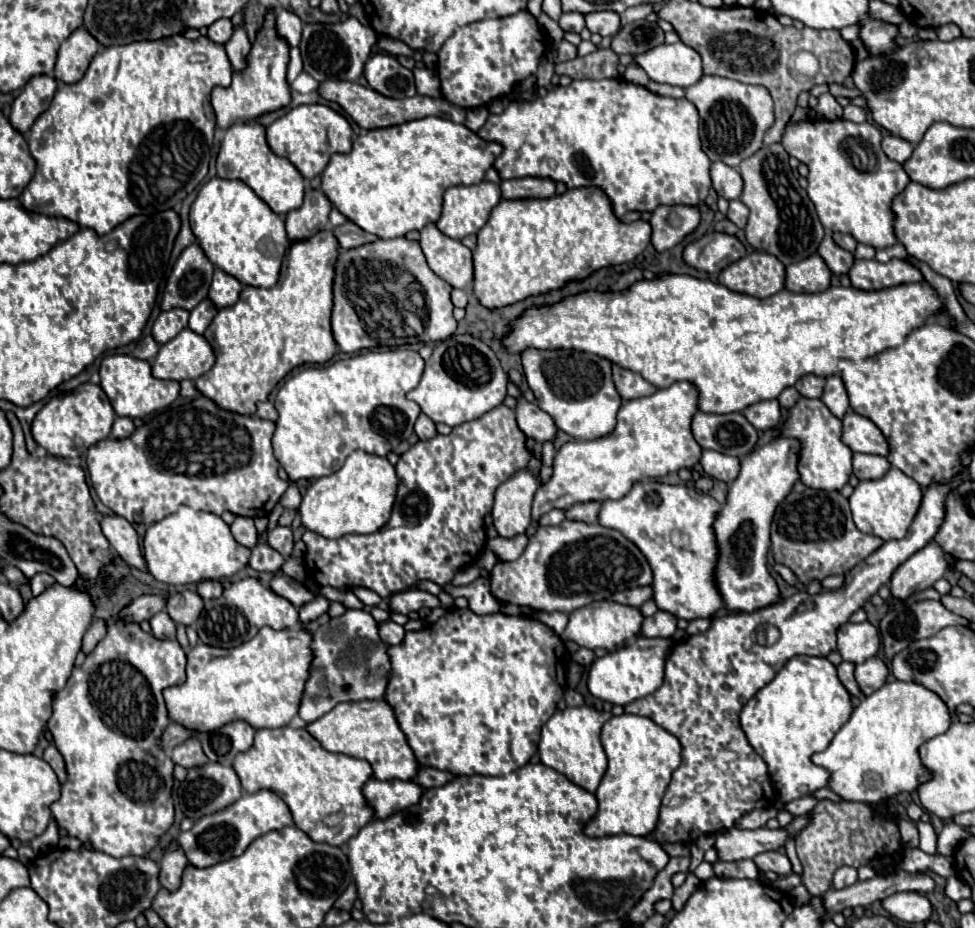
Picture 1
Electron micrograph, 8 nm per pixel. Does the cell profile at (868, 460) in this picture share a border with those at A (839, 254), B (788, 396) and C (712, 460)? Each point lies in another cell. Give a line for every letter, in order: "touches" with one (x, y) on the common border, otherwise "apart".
A: apart
B: apart
C: apart

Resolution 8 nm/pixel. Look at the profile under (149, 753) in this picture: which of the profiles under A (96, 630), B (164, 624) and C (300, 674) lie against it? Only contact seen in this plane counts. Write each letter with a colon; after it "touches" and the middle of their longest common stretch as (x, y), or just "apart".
A: touches (101, 639)
B: touches (160, 638)
C: touches (174, 685)

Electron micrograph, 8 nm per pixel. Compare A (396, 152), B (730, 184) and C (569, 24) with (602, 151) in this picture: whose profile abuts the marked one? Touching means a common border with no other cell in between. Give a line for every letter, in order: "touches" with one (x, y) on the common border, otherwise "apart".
A: touches (495, 142)
B: touches (710, 175)
C: apart

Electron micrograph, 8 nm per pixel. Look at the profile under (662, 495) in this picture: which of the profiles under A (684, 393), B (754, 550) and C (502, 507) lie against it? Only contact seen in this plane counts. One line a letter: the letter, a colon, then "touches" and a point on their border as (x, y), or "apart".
A: touches (630, 489)
B: touches (717, 558)
C: apart

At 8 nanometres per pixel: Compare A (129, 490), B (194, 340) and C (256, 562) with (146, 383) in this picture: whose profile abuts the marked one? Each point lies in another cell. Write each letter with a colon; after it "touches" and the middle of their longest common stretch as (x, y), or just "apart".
A: touches (162, 408)
B: touches (159, 377)
C: apart

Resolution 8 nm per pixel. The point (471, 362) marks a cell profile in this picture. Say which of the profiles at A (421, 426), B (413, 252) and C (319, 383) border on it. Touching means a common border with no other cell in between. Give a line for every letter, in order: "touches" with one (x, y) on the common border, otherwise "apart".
A: touches (428, 417)
B: touches (443, 339)
C: touches (415, 387)

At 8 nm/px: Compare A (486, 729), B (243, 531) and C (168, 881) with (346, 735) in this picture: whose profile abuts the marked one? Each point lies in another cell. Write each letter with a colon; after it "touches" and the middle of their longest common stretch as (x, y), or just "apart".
A: touches (402, 731)
B: apart
C: apart

